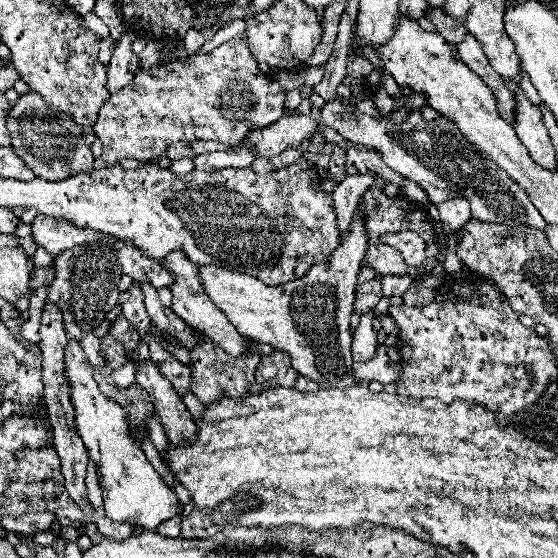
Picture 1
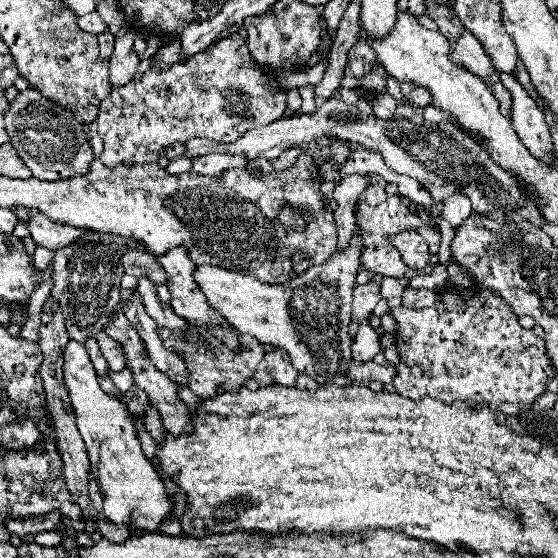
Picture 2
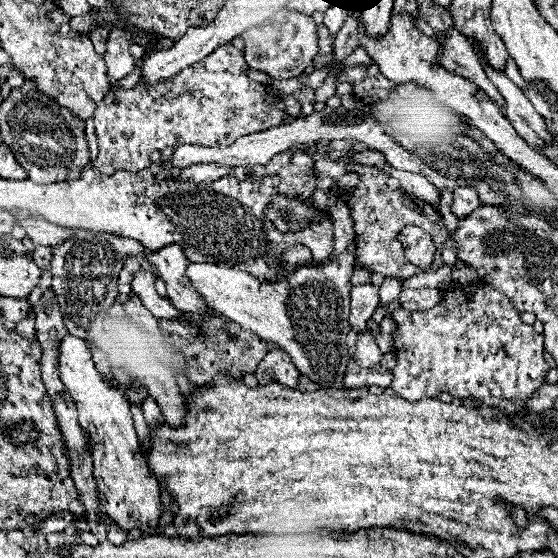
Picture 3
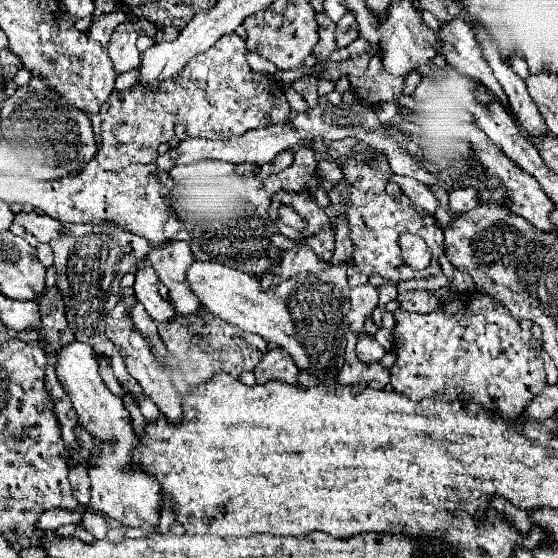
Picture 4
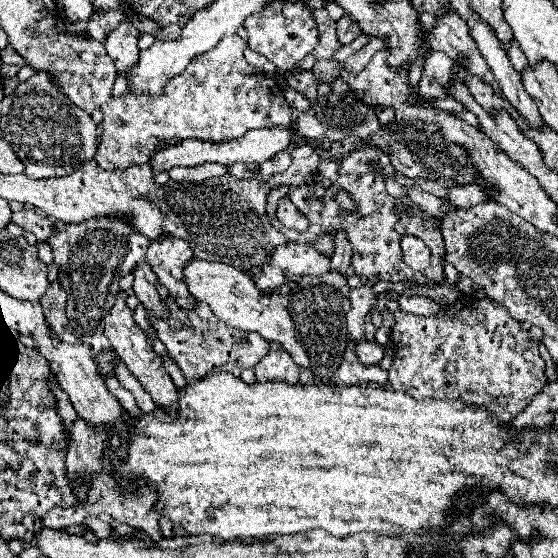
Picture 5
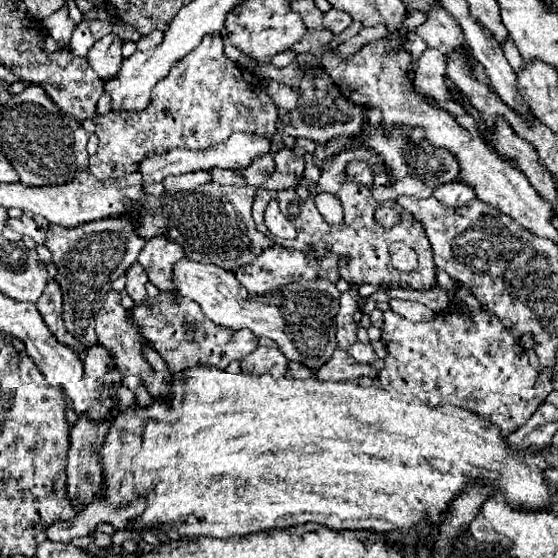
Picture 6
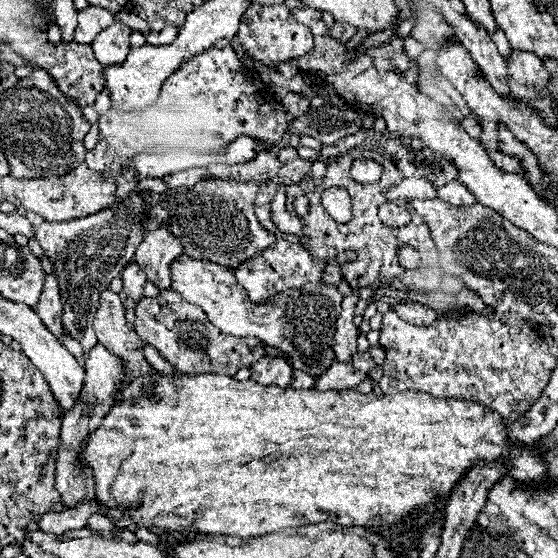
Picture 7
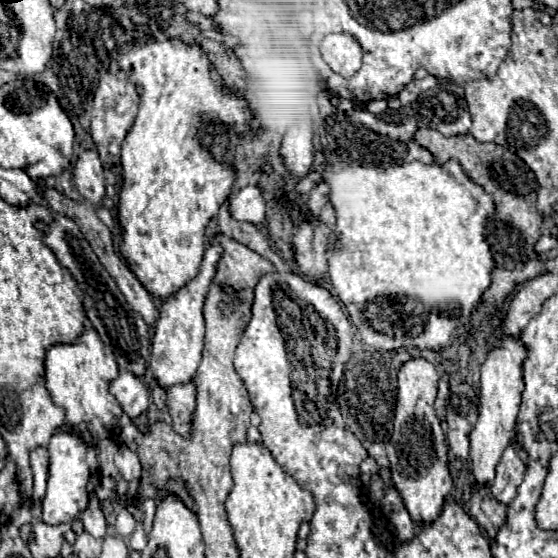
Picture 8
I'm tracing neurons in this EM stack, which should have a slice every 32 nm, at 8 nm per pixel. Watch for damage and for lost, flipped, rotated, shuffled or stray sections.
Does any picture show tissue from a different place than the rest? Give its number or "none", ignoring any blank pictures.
8

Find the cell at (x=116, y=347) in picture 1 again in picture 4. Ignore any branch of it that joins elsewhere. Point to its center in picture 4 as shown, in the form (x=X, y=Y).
(x=90, y=259)

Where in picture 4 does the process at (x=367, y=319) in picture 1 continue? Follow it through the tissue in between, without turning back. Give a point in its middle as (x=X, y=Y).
(x=369, y=351)

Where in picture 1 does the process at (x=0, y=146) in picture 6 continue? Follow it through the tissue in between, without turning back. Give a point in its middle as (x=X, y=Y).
(x=49, y=142)

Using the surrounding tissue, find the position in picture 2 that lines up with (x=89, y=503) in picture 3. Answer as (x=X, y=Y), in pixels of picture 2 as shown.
(x=83, y=502)

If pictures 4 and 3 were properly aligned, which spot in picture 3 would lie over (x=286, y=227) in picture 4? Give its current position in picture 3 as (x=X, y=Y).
(x=280, y=225)

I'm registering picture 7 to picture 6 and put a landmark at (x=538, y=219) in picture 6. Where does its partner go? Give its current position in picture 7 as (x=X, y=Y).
(x=541, y=224)

